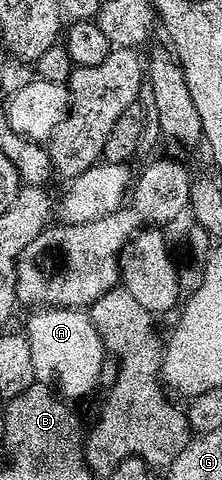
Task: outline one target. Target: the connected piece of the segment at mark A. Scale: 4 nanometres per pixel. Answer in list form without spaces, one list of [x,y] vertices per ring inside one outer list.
[[[39,307],[32,313],[35,314],[27,321],[25,336],[36,378],[54,382],[64,398],[85,396],[98,383],[105,358],[103,340],[99,338],[90,316],[83,309],[54,307]]]

